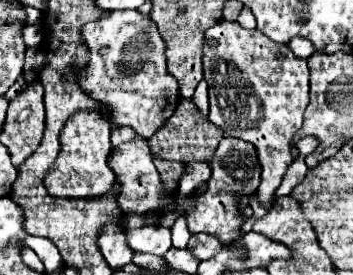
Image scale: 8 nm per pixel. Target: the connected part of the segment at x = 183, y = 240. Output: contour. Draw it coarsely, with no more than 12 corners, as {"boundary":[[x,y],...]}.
{"boundary":[[187,215],[177,217],[171,227],[172,246],[185,249],[191,233]]}

